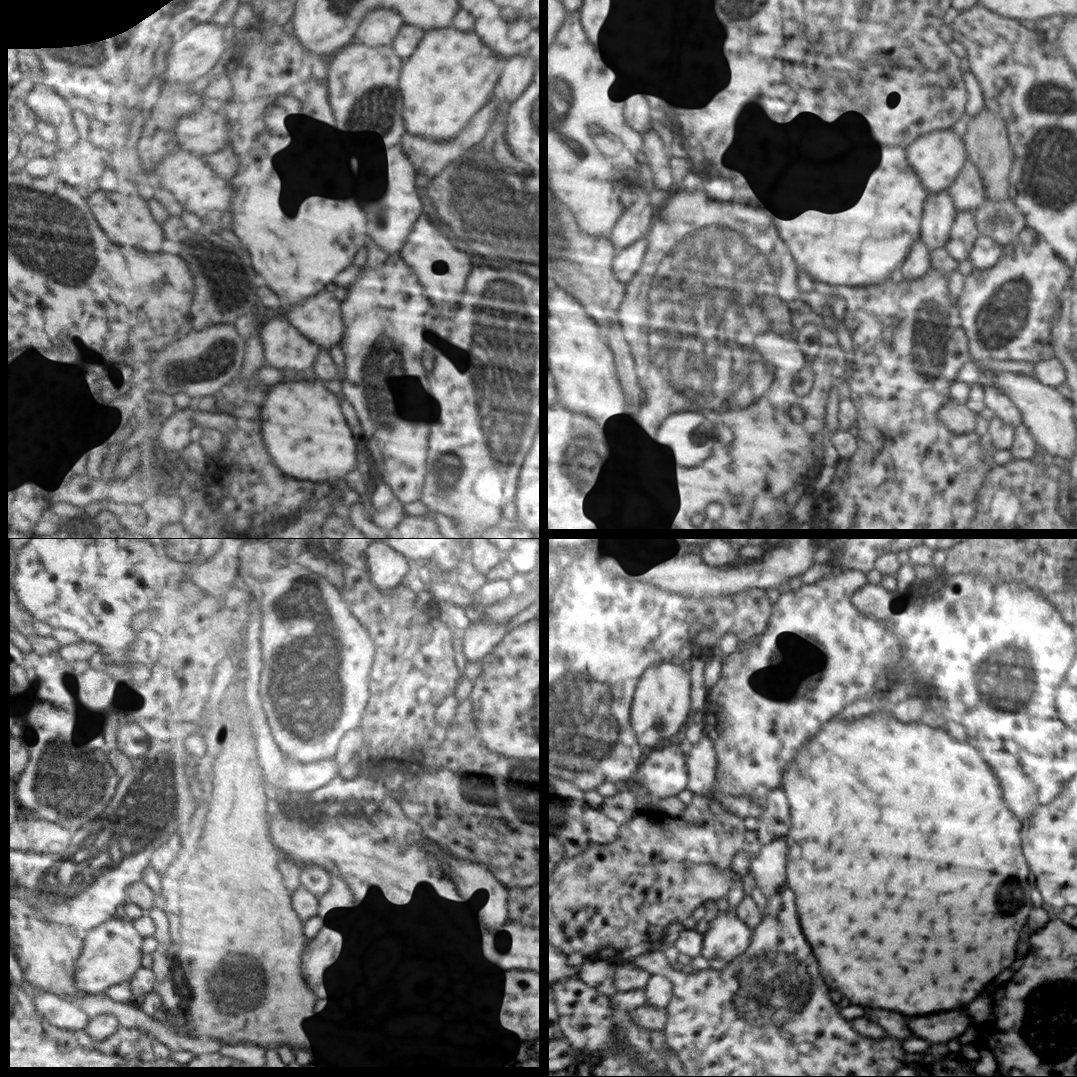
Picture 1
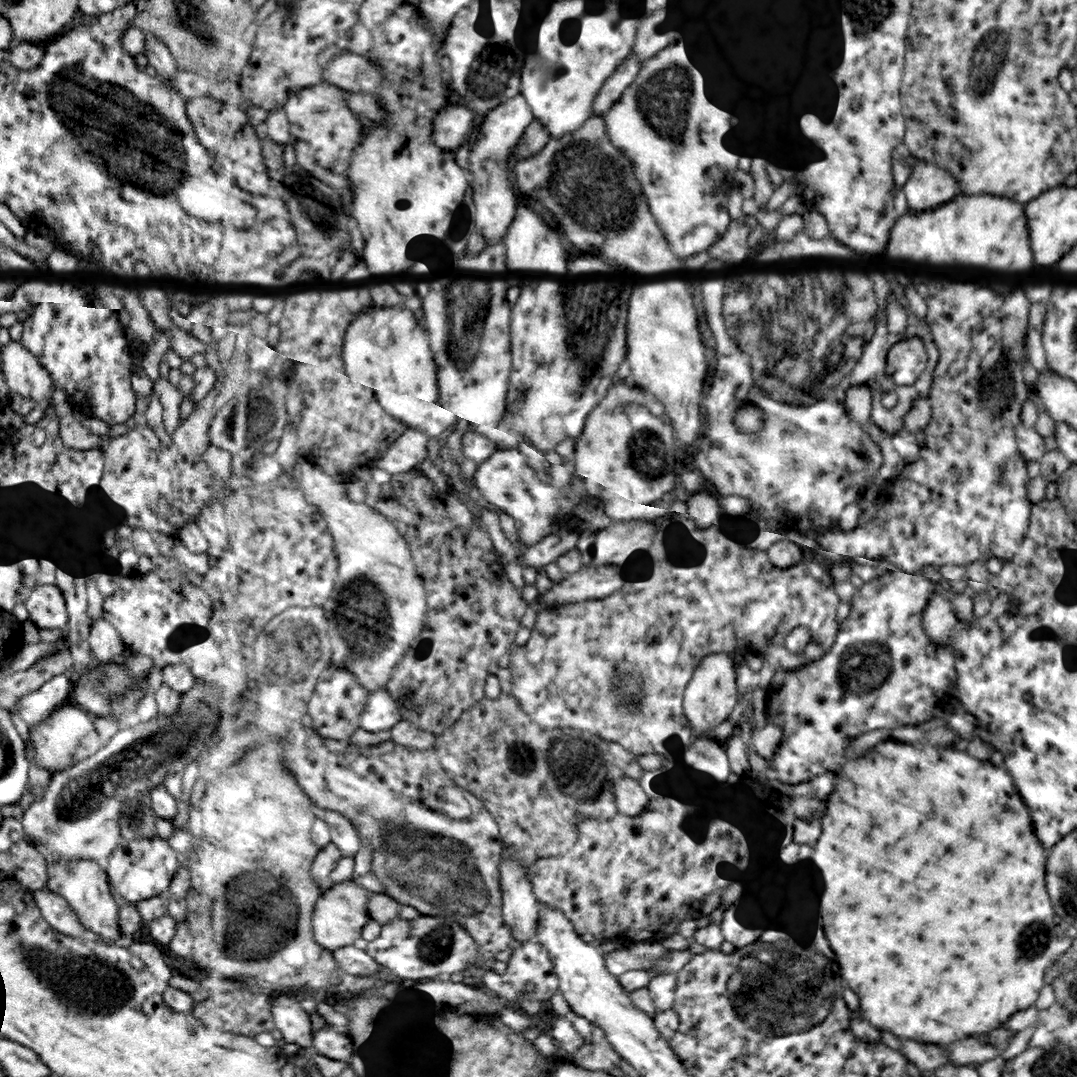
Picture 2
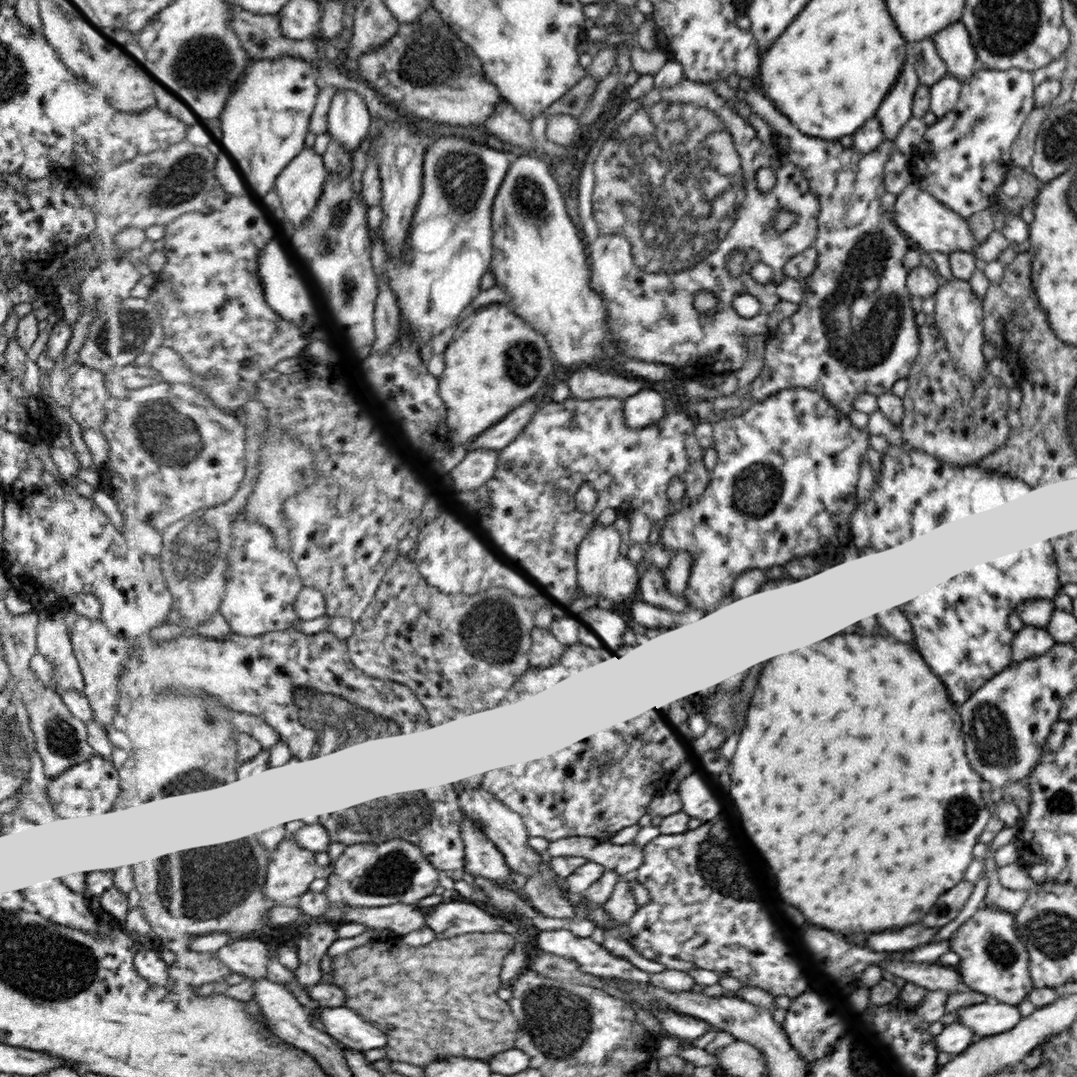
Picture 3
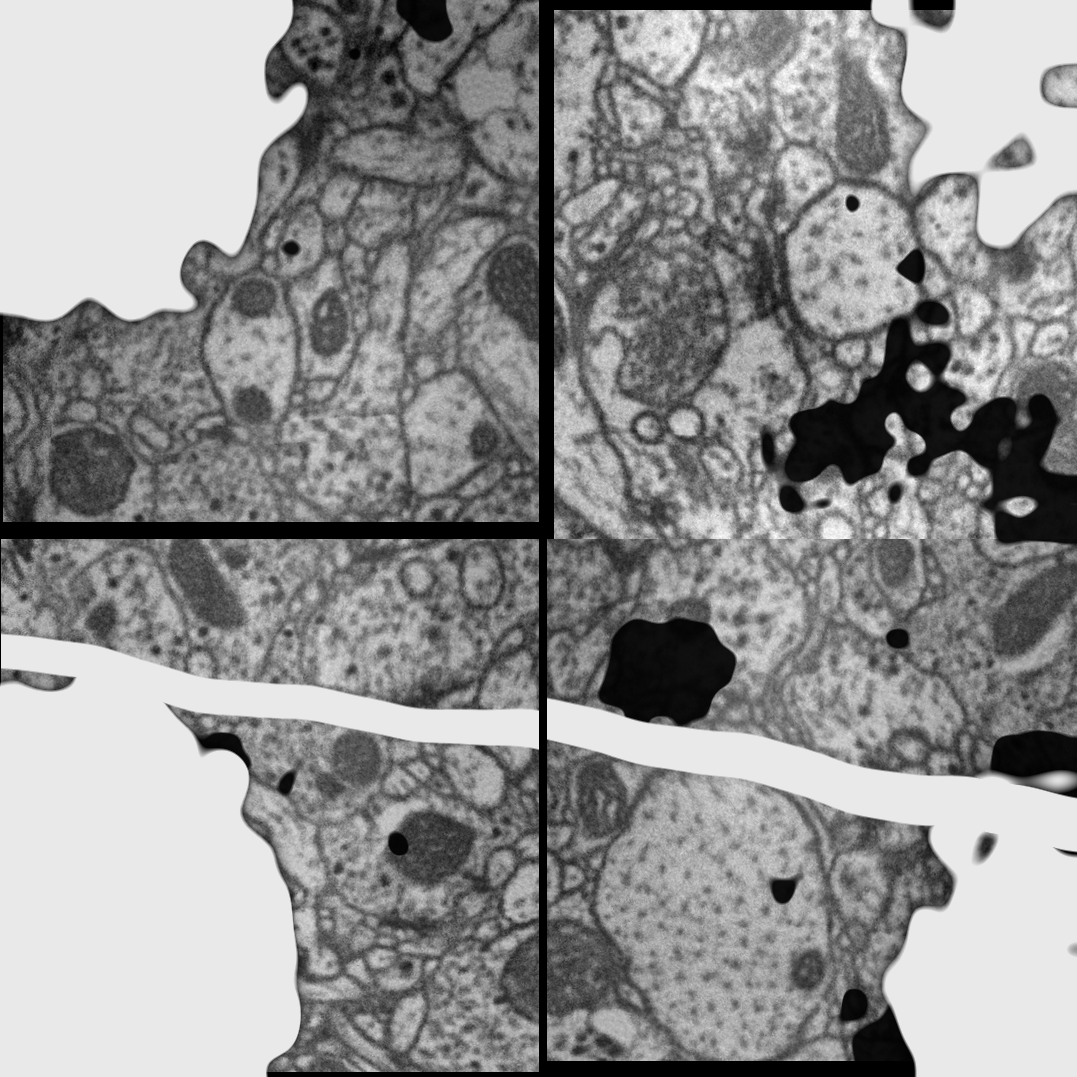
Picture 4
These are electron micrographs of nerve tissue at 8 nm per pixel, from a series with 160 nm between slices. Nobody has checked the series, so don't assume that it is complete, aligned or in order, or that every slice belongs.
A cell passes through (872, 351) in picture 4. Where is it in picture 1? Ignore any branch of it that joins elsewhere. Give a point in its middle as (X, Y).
(940, 212)

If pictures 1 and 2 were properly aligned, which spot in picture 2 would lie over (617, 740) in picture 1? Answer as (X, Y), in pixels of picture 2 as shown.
(668, 717)

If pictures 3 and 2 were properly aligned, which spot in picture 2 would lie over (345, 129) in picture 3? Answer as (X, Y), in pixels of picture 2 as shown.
(488, 246)

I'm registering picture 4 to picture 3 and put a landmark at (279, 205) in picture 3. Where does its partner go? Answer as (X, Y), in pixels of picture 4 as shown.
(270, 237)

